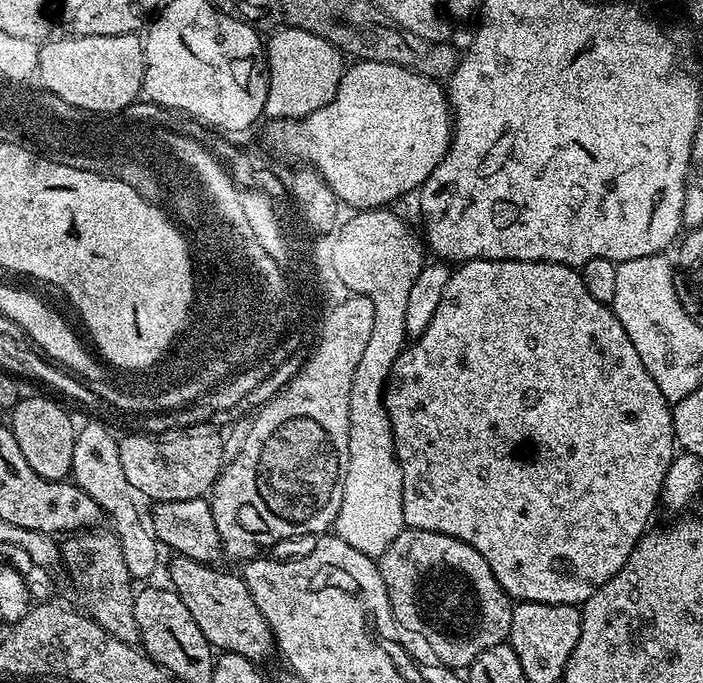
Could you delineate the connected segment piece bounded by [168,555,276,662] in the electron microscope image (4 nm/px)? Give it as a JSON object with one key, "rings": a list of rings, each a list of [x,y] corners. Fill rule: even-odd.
{"rings":[[[177,555],[175,559],[168,568],[171,587],[182,598],[182,602],[186,602],[186,610],[190,610],[194,622],[198,622],[198,630],[206,634],[213,649],[242,654],[253,662],[261,662],[274,652],[276,640],[243,578],[219,572],[219,567],[200,564],[185,556]]]}

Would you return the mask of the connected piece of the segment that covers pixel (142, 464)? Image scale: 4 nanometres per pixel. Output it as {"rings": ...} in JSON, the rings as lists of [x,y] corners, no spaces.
{"rings":[[[207,428],[192,429],[185,435],[172,432],[152,436],[120,436],[118,455],[123,473],[130,486],[141,497],[149,496],[152,502],[162,500],[198,500],[207,497],[218,479],[220,444],[208,444],[211,433]]]}

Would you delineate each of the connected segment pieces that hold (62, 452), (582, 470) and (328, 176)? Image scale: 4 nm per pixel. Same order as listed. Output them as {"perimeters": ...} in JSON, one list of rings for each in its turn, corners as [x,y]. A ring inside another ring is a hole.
{"perimeters":[[[[27,396],[17,400],[16,407],[10,413],[10,427],[22,450],[22,458],[30,462],[34,474],[47,480],[67,481],[72,470],[71,458],[74,457],[77,434],[71,425],[69,409],[44,396]]],[[[541,260],[463,261],[453,271],[450,282],[446,282],[442,302],[438,306],[438,310],[434,310],[434,318],[430,318],[430,326],[426,326],[424,333],[415,337],[394,362],[392,381],[384,398],[384,406],[388,409],[388,417],[392,423],[392,436],[396,440],[396,457],[402,470],[402,514],[404,515],[405,525],[418,530],[430,530],[438,534],[446,534],[450,538],[458,538],[462,542],[466,542],[466,546],[478,550],[478,554],[482,554],[482,558],[486,558],[486,566],[490,566],[490,570],[494,570],[494,578],[498,578],[498,586],[502,586],[502,590],[507,596],[512,597],[513,601],[516,602],[529,600],[530,602],[542,602],[543,604],[575,604],[580,606],[583,605],[585,600],[590,599],[606,581],[614,578],[614,574],[618,574],[618,570],[622,570],[626,558],[630,558],[634,546],[649,527],[648,519],[651,518],[656,504],[658,508],[661,503],[664,479],[670,470],[674,453],[678,448],[676,435],[672,432],[673,405],[663,396],[655,384],[654,378],[647,373],[646,367],[642,364],[642,359],[639,358],[638,351],[634,348],[634,343],[631,342],[626,330],[623,329],[622,322],[619,321],[609,305],[598,302],[598,298],[594,298],[594,294],[590,294],[586,290],[586,282],[582,282],[580,273],[575,267],[566,264],[547,264]]],[[[356,60],[352,65],[345,67],[344,77],[340,80],[338,90],[330,102],[318,110],[314,110],[301,120],[272,120],[269,128],[265,130],[264,136],[268,139],[268,144],[280,156],[285,156],[288,160],[300,160],[296,162],[307,162],[311,167],[319,172],[320,177],[327,182],[330,190],[340,200],[341,205],[347,206],[352,210],[363,210],[365,208],[382,208],[395,205],[395,200],[399,196],[404,196],[407,192],[415,193],[420,185],[434,174],[438,162],[448,153],[449,146],[452,145],[452,125],[454,123],[453,113],[448,106],[448,93],[437,81],[431,80],[428,76],[423,76],[410,68],[403,68],[397,64],[387,64],[386,62],[374,62],[373,60]]]]}

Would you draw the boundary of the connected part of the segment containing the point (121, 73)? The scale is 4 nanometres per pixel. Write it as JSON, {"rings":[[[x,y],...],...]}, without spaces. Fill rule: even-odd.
{"rings":[[[139,35],[67,39],[49,39],[40,49],[41,81],[52,94],[98,113],[120,111],[138,100],[144,87],[144,45]]]}

